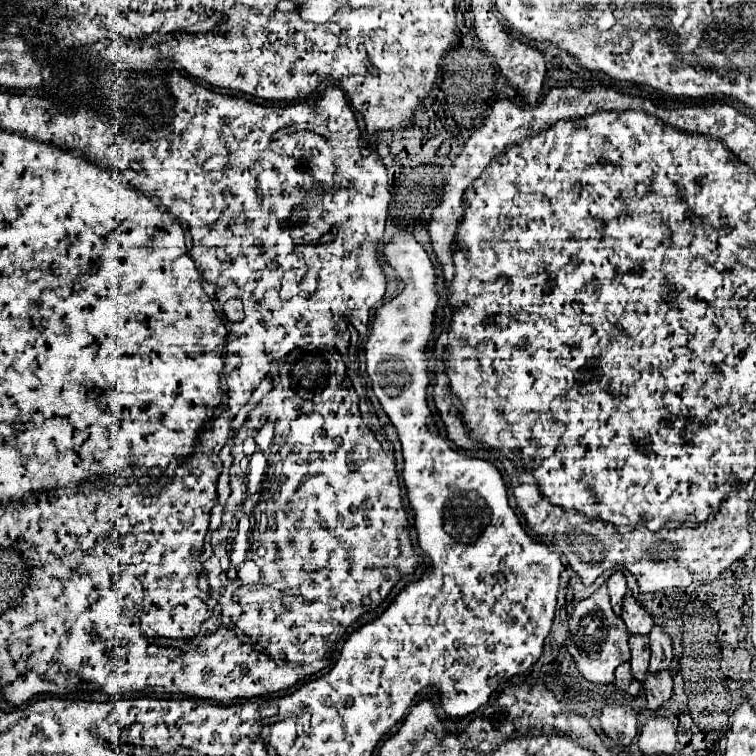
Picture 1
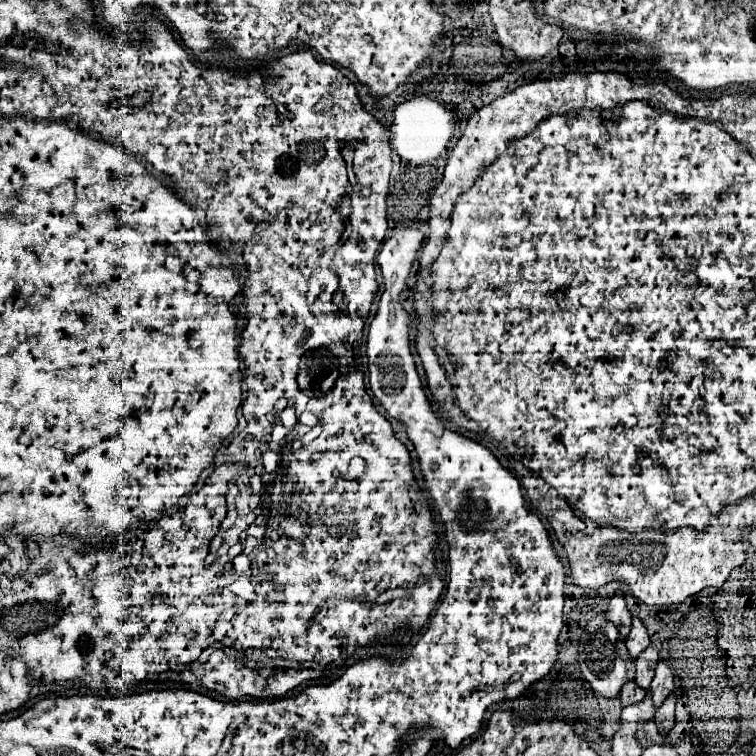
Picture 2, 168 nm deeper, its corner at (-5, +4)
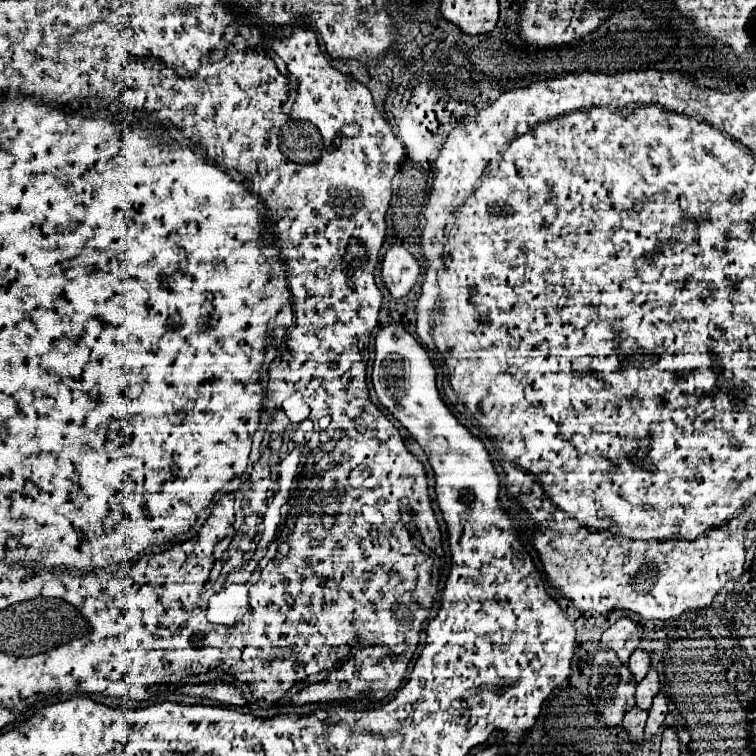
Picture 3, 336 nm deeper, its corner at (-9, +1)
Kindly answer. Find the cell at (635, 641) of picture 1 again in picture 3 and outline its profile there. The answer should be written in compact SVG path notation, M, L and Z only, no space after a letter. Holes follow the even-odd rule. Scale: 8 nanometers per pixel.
M650 668L650 672L646 674L646 678L638 684L636 688L636 706L640 710L650 710L654 696L660 692L660 676L656 672L656 668Z

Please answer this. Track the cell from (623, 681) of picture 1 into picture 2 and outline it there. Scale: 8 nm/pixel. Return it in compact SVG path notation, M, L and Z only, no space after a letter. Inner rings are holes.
M628 681L622 691L620 691L620 699L622 699L622 705L632 705L632 703L638 703L644 699L644 689L640 689L636 685L636 681Z

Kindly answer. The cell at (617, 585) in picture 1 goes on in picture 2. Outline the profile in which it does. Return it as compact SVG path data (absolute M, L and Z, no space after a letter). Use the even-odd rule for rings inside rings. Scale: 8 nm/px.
M616 591L616 595L610 599L610 607L608 607L606 617L618 625L622 639L626 639L626 635L628 635L628 631L630 631L630 619L632 619L632 613L630 613L626 601L624 601L622 591Z

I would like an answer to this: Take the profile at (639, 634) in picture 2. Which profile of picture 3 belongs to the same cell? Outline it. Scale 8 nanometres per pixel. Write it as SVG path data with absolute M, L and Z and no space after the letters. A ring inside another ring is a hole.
M636 650L632 656L630 656L630 662L628 662L628 668L630 672L634 674L634 680L636 682L642 682L644 676L648 674L648 668L650 668L650 658L644 650Z

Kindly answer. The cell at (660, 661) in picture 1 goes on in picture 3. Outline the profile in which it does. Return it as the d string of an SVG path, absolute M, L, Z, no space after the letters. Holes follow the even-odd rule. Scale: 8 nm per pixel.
M660 694L658 698L654 698L654 704L652 704L650 712L648 712L646 730L644 730L644 732L646 732L646 740L650 740L652 736L656 736L656 734L658 734L660 726L664 724L666 714L668 714L668 698Z

